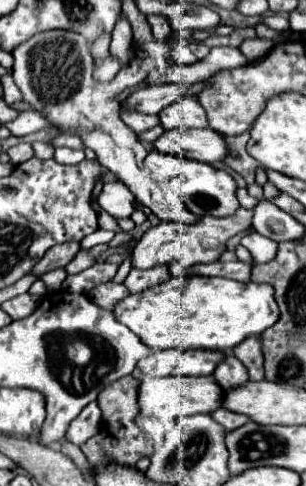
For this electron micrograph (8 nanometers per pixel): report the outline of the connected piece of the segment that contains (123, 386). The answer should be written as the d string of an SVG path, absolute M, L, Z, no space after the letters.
M131 375L107 385L99 397L97 397L97 403L103 411L103 423L101 423L101 431L91 437L87 443L81 445L81 451L85 453L87 461L91 461L93 465L99 465L105 461L105 457L117 461L117 463L123 463L123 465L135 465L141 457L145 455L151 455L153 453L153 447L151 447L151 441L141 433L141 429L135 425L135 415L137 415L137 385L139 381Z

